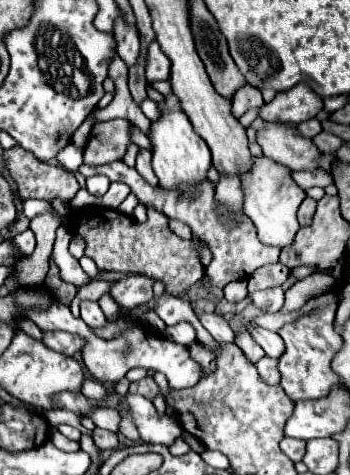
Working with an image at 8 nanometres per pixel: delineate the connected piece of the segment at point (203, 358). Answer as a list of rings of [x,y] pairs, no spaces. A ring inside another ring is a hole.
[[[191,344],[189,352],[191,352],[193,360],[197,360],[205,368],[205,374],[209,374],[211,370],[215,370],[215,358],[211,358],[211,354],[207,354],[207,350],[199,350],[199,346]]]

